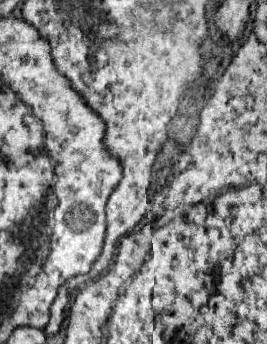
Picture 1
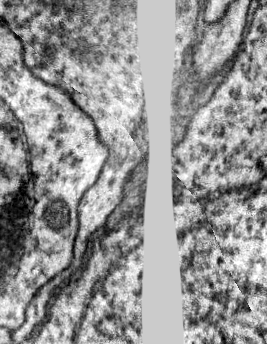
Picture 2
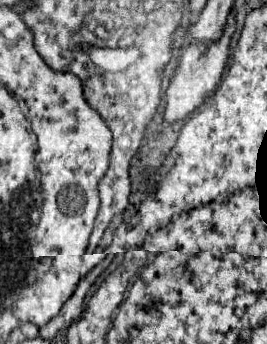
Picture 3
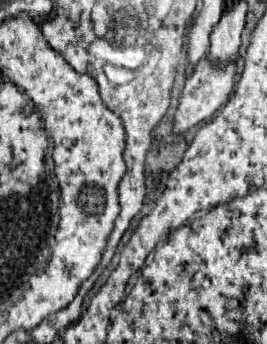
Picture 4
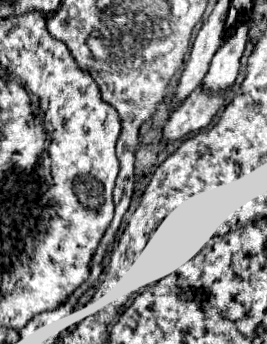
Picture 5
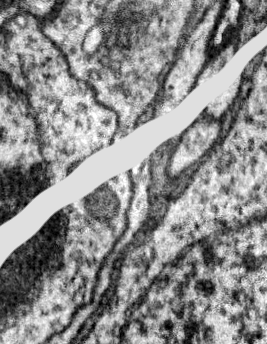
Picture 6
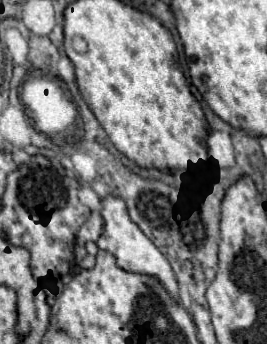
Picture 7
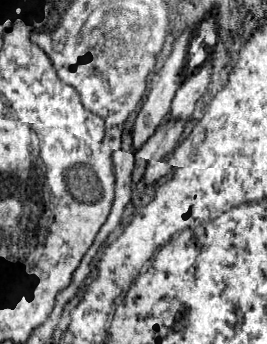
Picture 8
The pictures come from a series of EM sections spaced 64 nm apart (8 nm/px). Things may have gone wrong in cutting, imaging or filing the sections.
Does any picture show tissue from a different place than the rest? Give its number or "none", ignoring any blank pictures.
7

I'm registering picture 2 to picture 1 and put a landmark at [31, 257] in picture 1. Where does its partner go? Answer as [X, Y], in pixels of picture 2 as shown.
[8, 256]

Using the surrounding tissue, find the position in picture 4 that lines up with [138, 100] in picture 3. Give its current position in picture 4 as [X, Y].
[155, 101]

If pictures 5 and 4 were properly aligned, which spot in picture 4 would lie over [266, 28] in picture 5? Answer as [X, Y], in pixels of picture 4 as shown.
[259, 22]

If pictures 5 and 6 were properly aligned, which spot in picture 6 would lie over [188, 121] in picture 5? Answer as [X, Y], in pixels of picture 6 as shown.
[201, 134]

